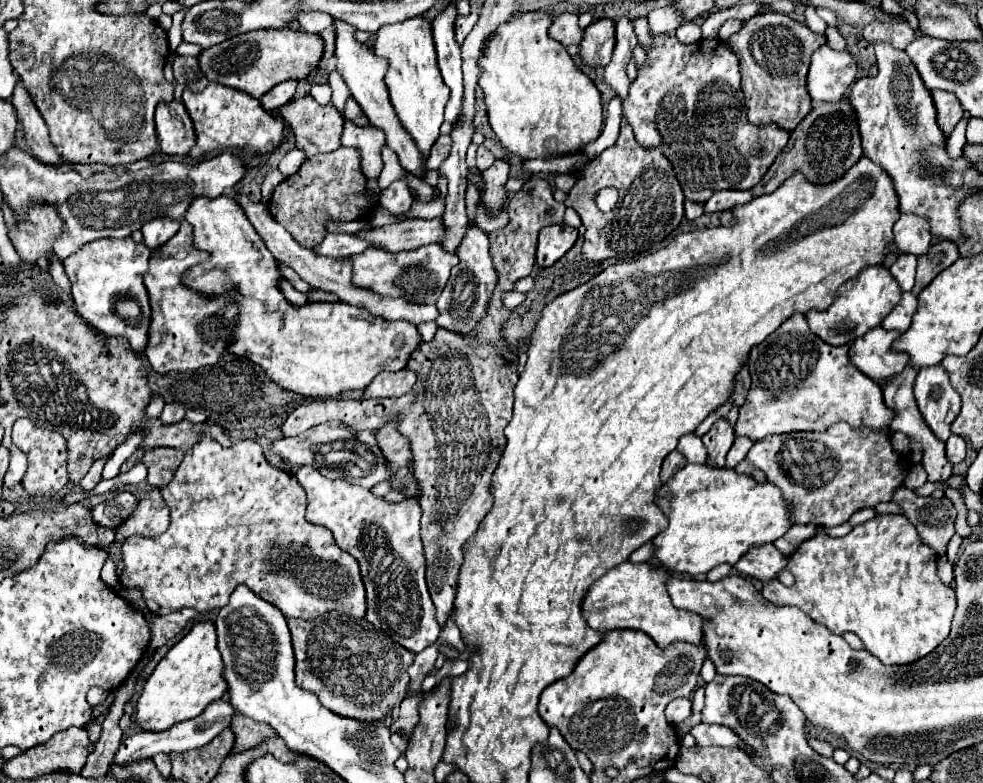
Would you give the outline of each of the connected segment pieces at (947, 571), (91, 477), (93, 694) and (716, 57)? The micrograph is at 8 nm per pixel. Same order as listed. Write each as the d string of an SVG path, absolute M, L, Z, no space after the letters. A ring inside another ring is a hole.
M946 556L938 558L938 576L944 584L952 584L952 564L946 560Z
M110 454L104 456L104 458L100 458L100 460L96 460L96 464L92 464L90 472L80 480L80 486L82 486L84 490L92 490L92 488L102 480L102 468L104 468L104 464L106 464L108 458L110 458Z
M92 688L90 692L88 692L88 704L92 706L92 708L96 708L96 706L100 706L100 704L104 704L104 700L108 698L108 690L102 690L102 688Z
M632 18L634 32L640 46L644 46L648 60L638 78L630 84L628 100L624 100L624 120L632 126L636 142L642 148L658 148L670 160L676 178L684 190L686 200L704 204L716 190L750 190L756 186L774 158L786 146L790 132L776 126L756 126L748 122L748 108L740 90L738 58L722 40L700 40L696 44L682 44L676 36L650 38L646 18Z

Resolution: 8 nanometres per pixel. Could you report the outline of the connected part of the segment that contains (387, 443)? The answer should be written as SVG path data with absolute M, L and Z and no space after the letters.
M386 424L384 428L376 430L376 438L380 442L380 448L390 464L392 470L400 466L412 464L412 452L410 452L410 442L406 436L402 436L394 424Z

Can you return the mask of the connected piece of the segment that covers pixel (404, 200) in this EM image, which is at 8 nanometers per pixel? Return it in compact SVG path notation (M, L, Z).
M406 176L392 182L386 190L382 190L382 196L380 196L380 206L386 208L394 216L406 214L410 210L412 202L414 202L414 196L412 196L412 192L408 188Z

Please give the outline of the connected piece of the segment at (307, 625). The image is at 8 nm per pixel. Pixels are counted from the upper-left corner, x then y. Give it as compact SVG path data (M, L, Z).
M326 612L316 620L288 620L296 656L296 684L308 692L314 692L322 706L344 716L354 718L366 724L384 722L386 714L404 700L408 674L406 668L414 662L414 652L396 644L386 632L364 620L352 620L348 616L340 616L338 612Z

